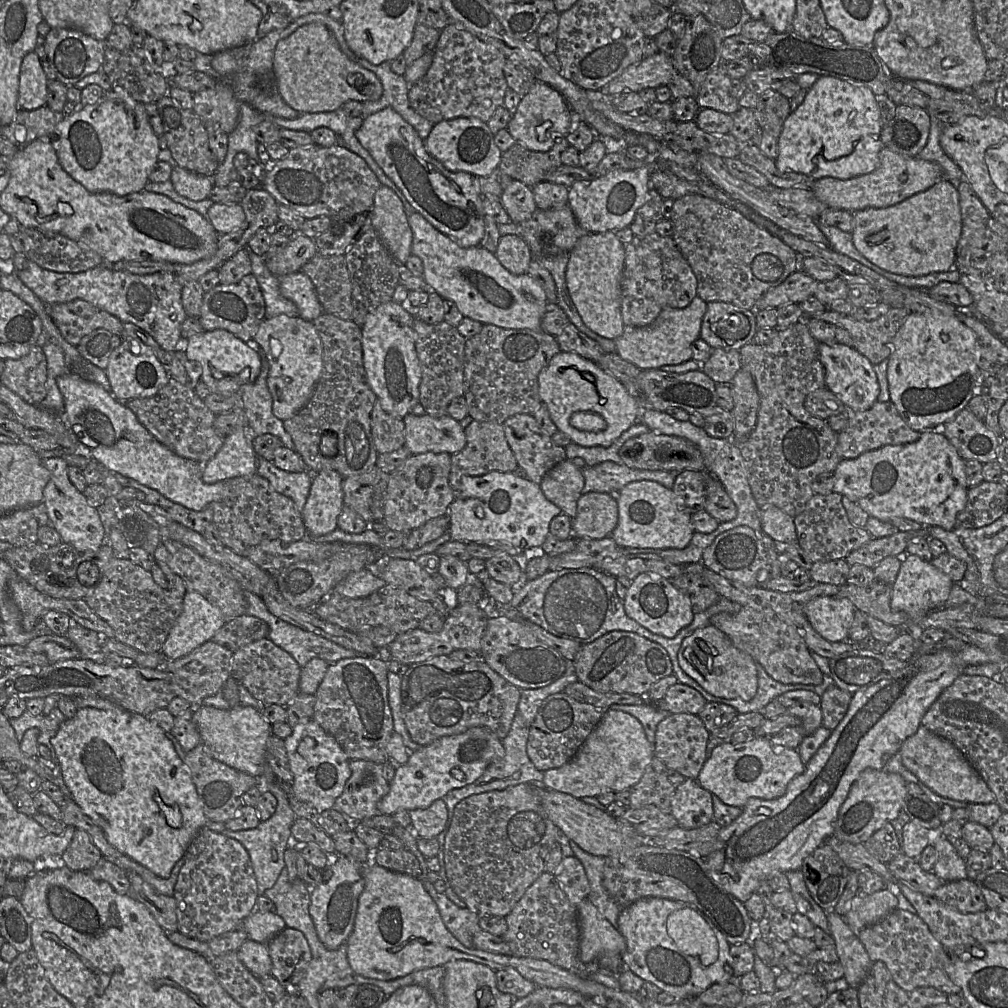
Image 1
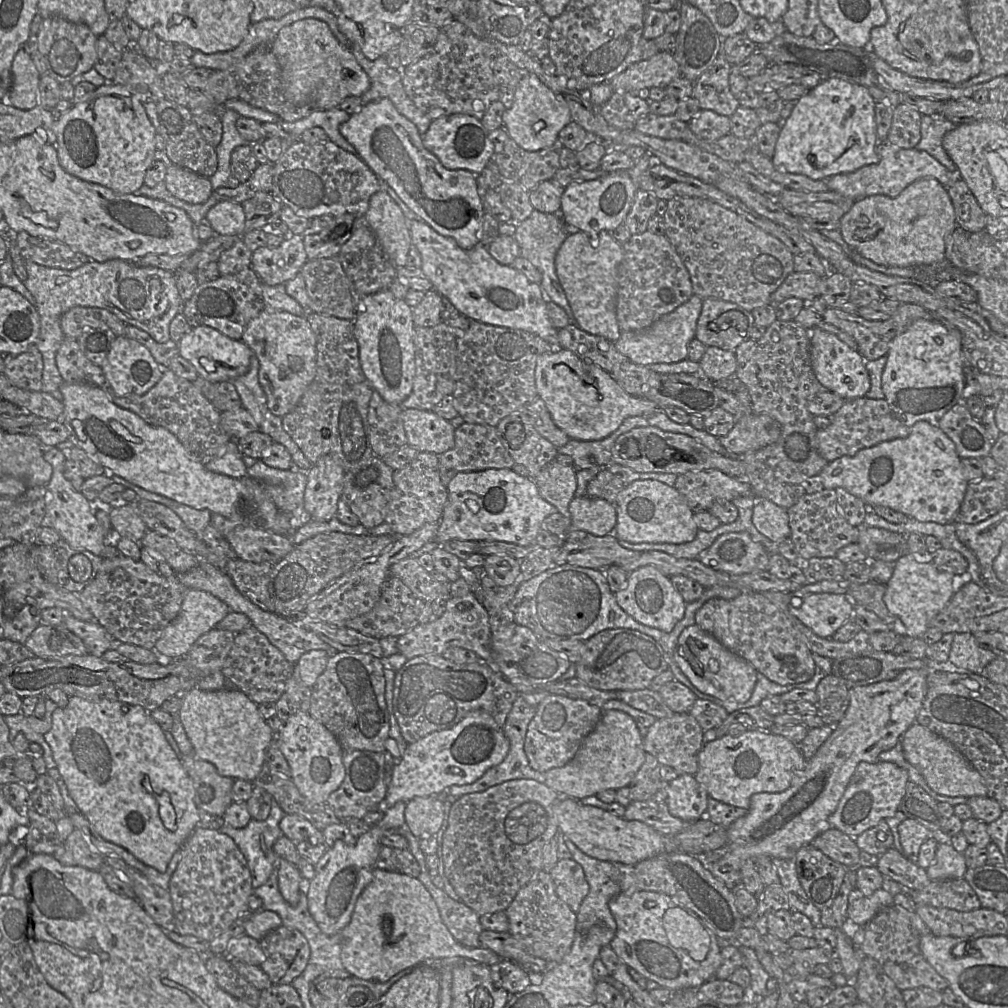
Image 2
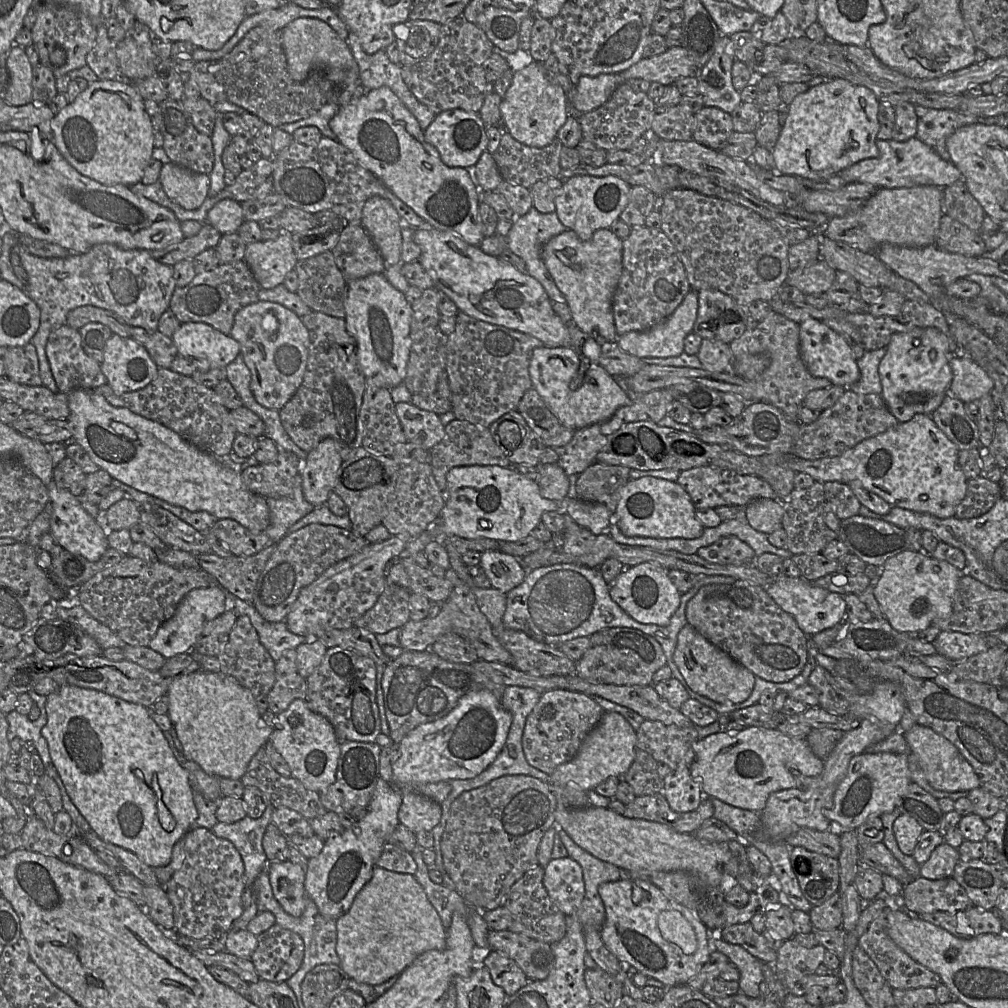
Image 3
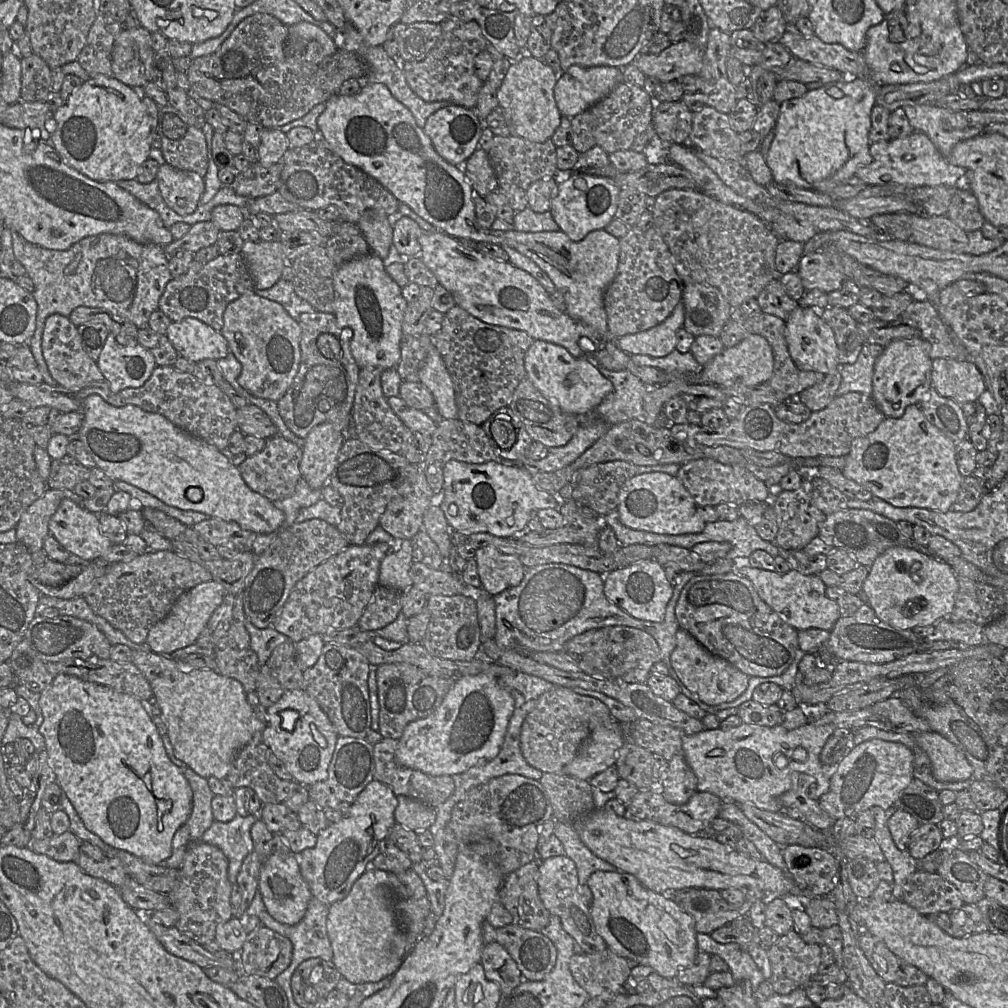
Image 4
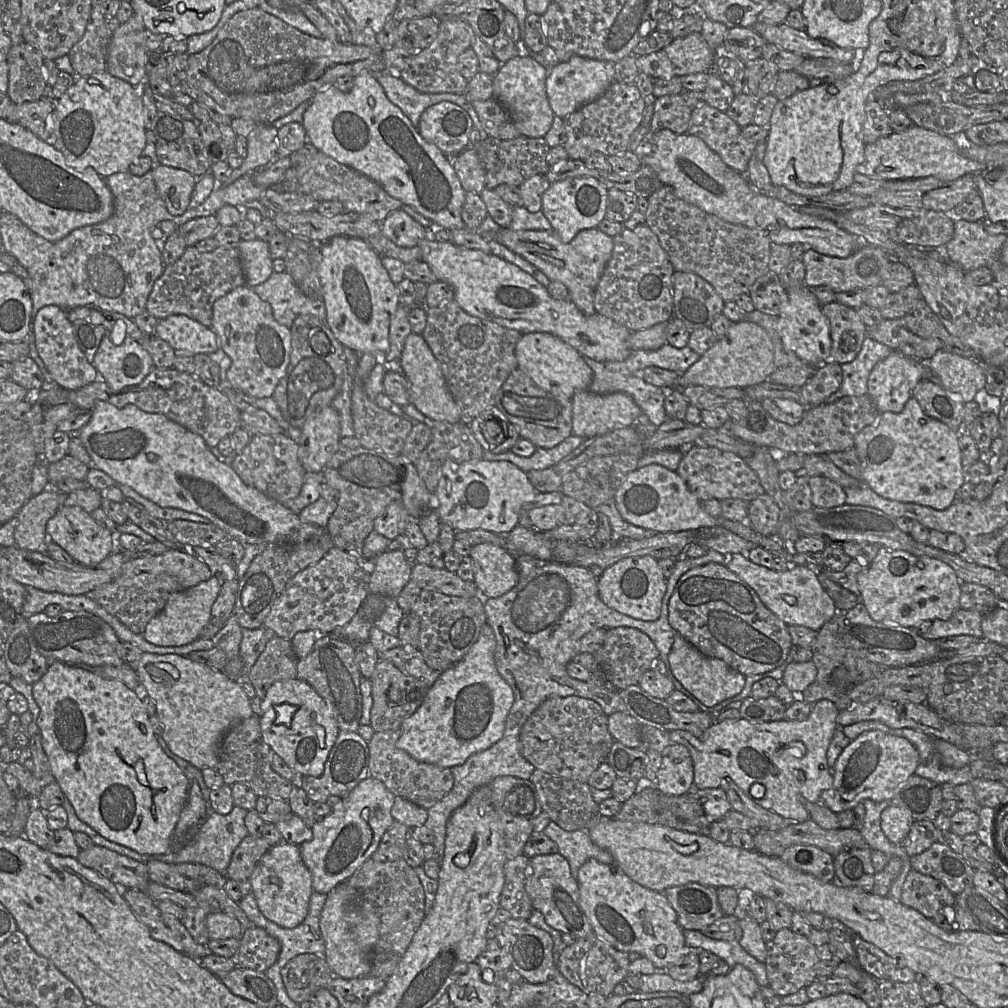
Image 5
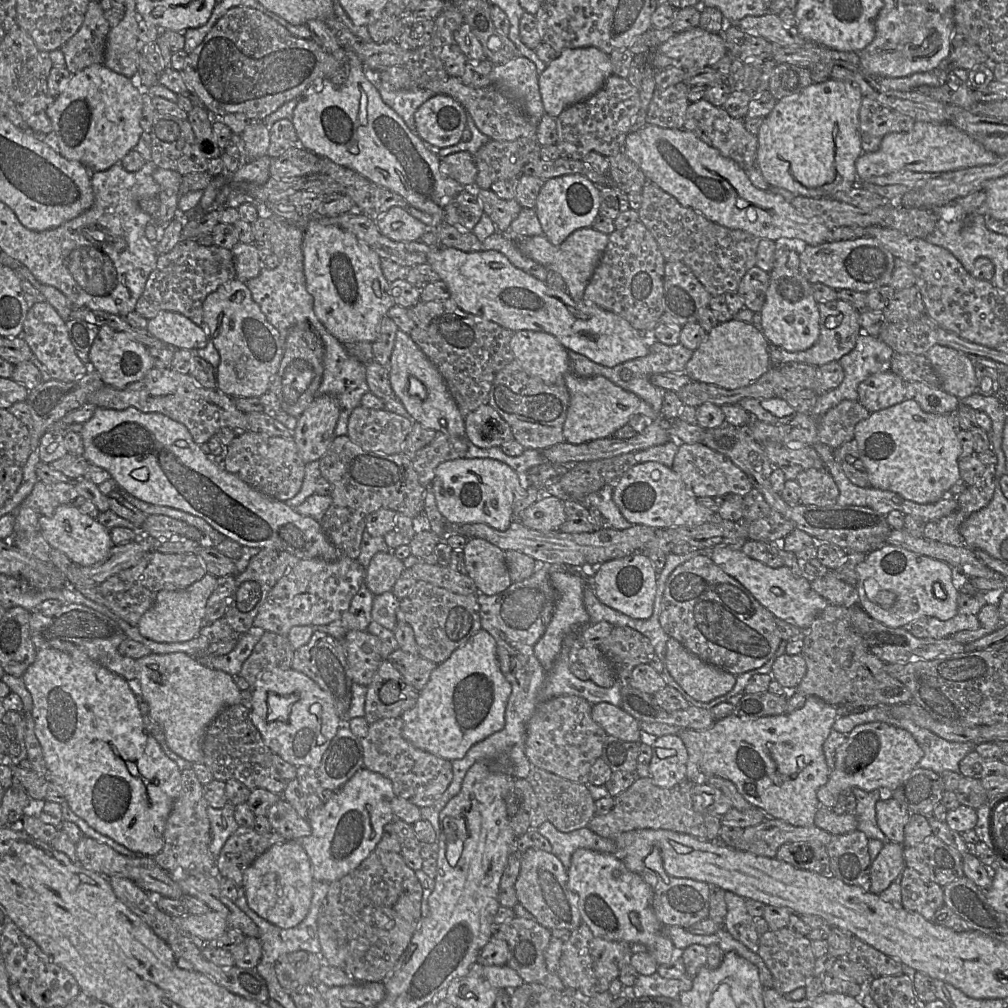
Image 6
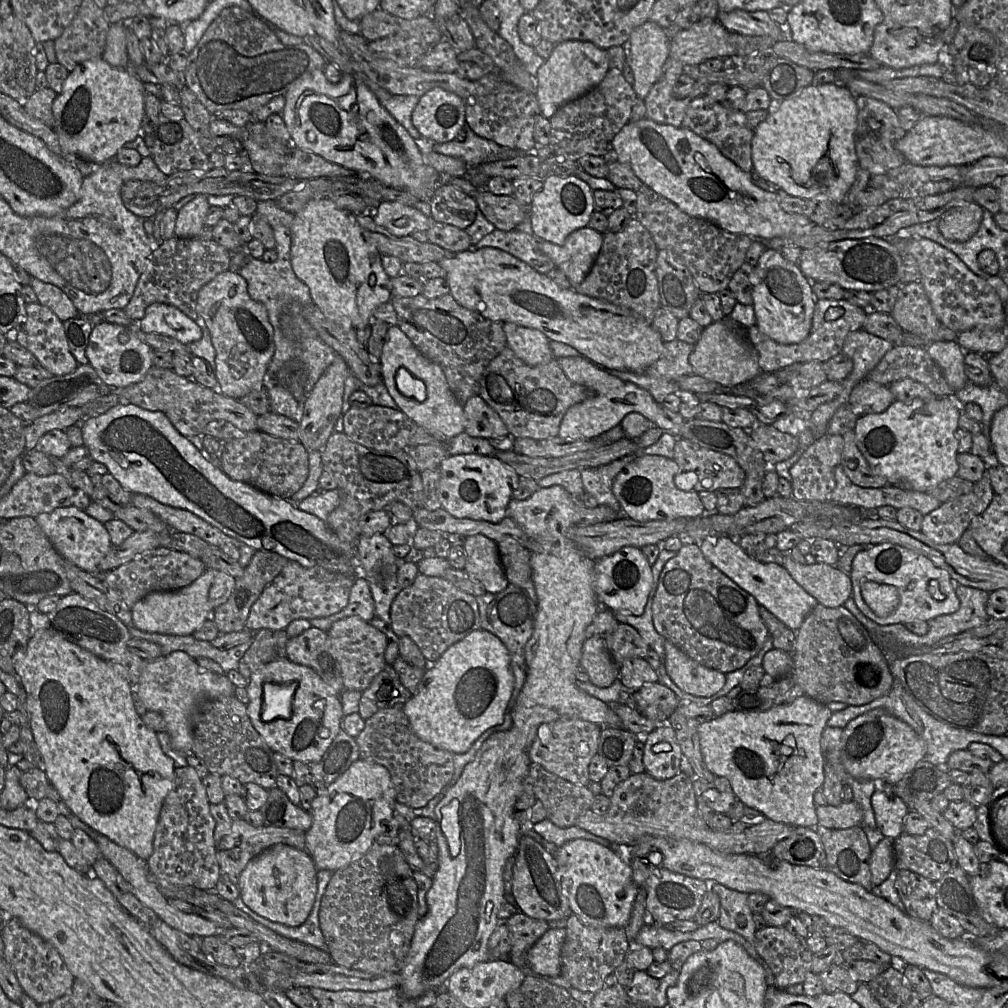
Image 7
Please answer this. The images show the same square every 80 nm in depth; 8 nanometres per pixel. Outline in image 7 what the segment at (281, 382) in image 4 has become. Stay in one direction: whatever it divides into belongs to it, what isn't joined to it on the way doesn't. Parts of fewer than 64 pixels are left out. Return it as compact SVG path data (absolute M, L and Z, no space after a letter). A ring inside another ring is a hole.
M230 270L218 274L199 290L196 311L208 328L215 350L217 391L233 399L240 399L252 391L264 389L265 375L275 351L274 331L265 306L249 296L244 278Z

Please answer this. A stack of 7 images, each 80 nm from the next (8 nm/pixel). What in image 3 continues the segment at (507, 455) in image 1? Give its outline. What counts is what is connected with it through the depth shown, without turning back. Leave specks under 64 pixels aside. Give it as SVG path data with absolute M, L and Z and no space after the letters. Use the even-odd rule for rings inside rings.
M454 419L445 425L445 437L429 450L429 464L439 489L447 501L447 473L454 467L472 465L498 465L509 467L511 462L494 441L489 427L477 425L464 420Z

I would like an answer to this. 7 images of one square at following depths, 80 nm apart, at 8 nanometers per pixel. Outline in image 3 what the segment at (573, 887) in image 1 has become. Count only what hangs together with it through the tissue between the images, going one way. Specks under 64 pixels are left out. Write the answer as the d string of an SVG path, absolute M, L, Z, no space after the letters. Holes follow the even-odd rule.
M569 856L551 859L544 867L543 884L556 907L565 915L575 914L585 896L581 865Z

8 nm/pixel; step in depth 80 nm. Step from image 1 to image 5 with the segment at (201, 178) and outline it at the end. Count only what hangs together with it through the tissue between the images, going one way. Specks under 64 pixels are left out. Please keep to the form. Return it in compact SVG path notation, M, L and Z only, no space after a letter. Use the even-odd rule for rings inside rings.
M159 164L153 169L158 193L168 212L180 216L187 211L197 178L188 171Z

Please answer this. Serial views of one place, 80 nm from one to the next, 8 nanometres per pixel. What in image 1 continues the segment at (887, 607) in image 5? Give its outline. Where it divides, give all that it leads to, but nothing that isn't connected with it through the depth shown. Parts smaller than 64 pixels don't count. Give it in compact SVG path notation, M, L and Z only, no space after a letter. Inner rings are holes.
M909 555L902 562L896 581L892 584L892 596L890 606L895 612L903 611L909 616L906 632L922 643L923 628L920 621L930 612L940 609L947 601L954 582L951 578L937 569L930 562L922 560L919 556Z

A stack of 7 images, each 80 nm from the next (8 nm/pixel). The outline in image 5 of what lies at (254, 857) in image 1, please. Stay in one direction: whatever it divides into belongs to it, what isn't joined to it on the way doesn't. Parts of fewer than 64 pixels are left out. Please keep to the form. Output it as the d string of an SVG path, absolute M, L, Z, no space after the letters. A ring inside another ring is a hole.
M234 806L226 815L211 812L200 824L193 837L182 848L171 849L163 855L151 855L153 860L168 863L198 863L219 871L225 876L233 852L240 842L249 835L244 819L248 810Z

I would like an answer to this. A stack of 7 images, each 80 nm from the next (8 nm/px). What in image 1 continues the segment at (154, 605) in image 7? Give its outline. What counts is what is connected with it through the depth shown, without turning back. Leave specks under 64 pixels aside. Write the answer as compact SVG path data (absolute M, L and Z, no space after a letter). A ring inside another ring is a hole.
M187 591L183 609L172 627L163 647L166 660L181 658L205 642L225 624L219 607L196 591Z

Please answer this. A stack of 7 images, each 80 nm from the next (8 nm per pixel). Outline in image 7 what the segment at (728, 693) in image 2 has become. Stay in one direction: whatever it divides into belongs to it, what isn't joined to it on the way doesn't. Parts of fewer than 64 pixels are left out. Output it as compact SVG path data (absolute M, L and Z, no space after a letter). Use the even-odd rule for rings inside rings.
M665 640L665 655L667 674L684 692L710 697L725 685L726 674L698 664L668 640Z

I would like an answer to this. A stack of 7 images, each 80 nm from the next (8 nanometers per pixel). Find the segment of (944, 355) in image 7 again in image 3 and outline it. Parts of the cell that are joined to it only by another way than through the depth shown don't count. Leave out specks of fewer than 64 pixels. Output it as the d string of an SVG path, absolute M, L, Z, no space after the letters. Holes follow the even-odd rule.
M969 356L952 357L949 365L953 377L947 396L967 403L980 400L994 389L994 380Z

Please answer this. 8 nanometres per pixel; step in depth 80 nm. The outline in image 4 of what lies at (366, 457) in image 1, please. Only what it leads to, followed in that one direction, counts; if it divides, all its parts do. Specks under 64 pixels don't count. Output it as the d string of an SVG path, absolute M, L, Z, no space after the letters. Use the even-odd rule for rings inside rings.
M302 313L297 322L301 328L299 369L291 386L277 401L279 414L286 426L303 440L315 426L324 422L332 423L346 438L352 425L360 372L350 349L352 331L340 329L331 313Z

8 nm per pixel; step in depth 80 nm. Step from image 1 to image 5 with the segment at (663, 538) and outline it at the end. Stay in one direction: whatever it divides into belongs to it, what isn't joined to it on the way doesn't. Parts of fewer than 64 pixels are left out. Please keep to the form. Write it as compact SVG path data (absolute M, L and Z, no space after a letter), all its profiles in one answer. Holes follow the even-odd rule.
M648 464L630 472L617 489L614 501L626 522L654 533L721 527L763 548L775 557L785 561L790 559L785 545L776 537L765 537L753 531L746 522L731 521L722 516L710 516L701 508L700 501L692 495L676 471L669 470L660 464Z

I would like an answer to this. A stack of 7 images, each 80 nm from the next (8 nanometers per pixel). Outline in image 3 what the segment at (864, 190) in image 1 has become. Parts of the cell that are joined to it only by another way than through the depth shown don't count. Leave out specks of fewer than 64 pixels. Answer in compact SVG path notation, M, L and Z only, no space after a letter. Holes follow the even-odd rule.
M916 136L904 142L877 139L876 147L878 149L876 158L860 161L838 174L846 184L870 184L878 189L932 185L944 189L962 179L961 172L952 162L942 159Z

